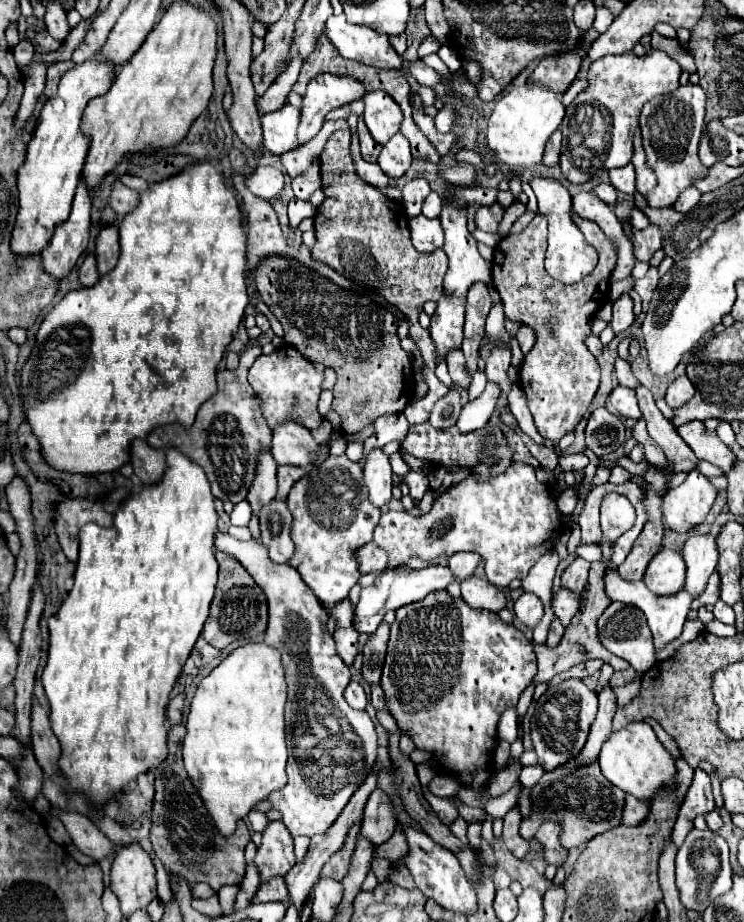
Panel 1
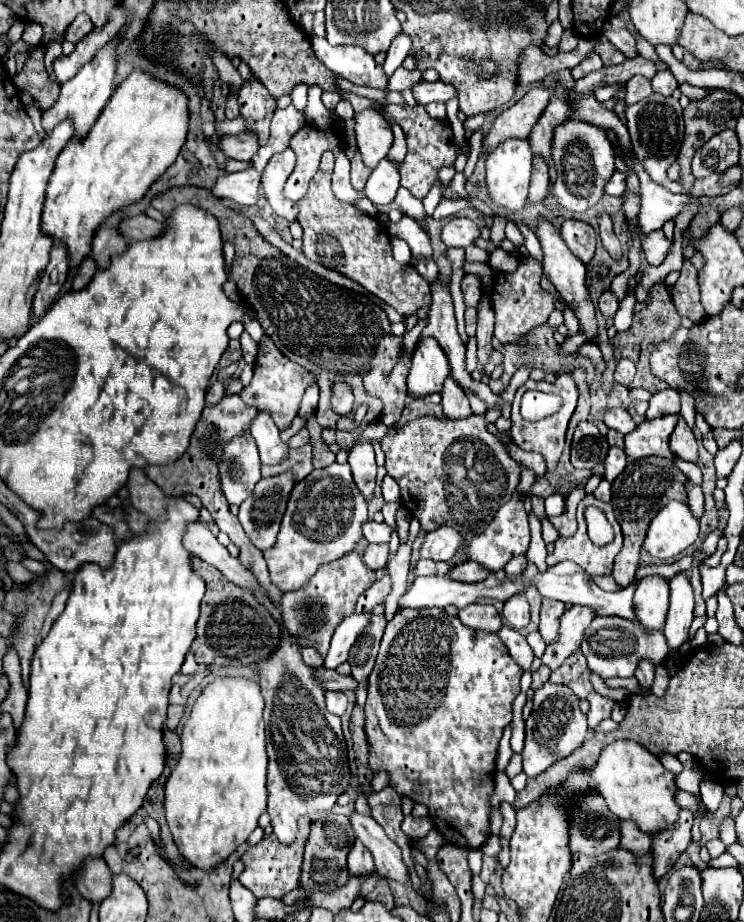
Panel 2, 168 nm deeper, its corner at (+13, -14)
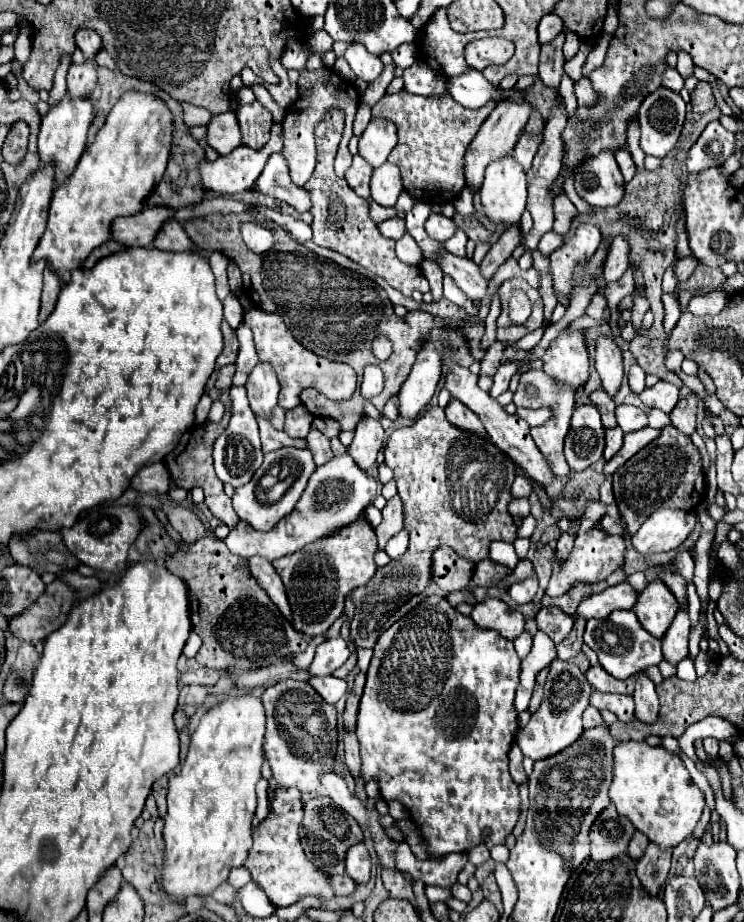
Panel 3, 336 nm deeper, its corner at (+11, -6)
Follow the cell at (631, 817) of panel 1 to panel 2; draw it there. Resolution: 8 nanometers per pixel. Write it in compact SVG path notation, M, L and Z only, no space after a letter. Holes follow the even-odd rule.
M622 820L620 822L620 846L634 852L634 854L644 854L648 852L652 844L652 838L644 834L632 820Z

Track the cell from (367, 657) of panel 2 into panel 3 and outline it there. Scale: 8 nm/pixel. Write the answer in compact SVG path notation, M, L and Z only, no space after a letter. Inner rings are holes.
M434 406L412 426L394 430L387 441L384 460L394 470L398 494L404 502L404 530L410 536L410 546L404 556L390 560L386 570L384 566L378 568L366 586L352 590L356 612L350 622L350 634L354 644L362 648L372 648L380 626L406 600L426 590L432 580L432 552L436 548L452 546L460 556L480 562L488 558L490 542L514 542L518 536L518 528L508 514L510 488L516 478L514 462L490 440L454 428L442 408Z

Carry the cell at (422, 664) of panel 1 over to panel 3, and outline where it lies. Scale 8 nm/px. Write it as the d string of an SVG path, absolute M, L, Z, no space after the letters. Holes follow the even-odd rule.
M440 596L424 598L410 614L406 614L404 618L394 622L386 632L382 632L374 646L374 656L368 668L368 678L366 678L364 694L360 700L358 724L356 724L356 734L360 740L360 758L362 758L360 774L364 782L378 780L378 790L380 790L382 800L386 802L398 800L410 812L410 818L418 826L430 858L444 858L452 852L462 852L462 854L470 852L474 846L482 844L484 828L492 830L492 834L484 840L488 850L494 848L496 844L504 844L506 836L512 834L512 828L520 816L518 786L514 784L508 772L508 752L518 730L518 712L514 708L518 674L520 674L520 658L514 650L514 644L510 640L502 640L502 636L498 636L498 632L494 630L478 628L470 616L462 616L446 598L440 598Z

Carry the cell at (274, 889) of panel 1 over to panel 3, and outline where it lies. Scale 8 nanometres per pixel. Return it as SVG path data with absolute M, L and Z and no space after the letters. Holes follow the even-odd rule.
M347 874L334 875L330 879L330 886L335 896L348 896L353 893L356 883Z

